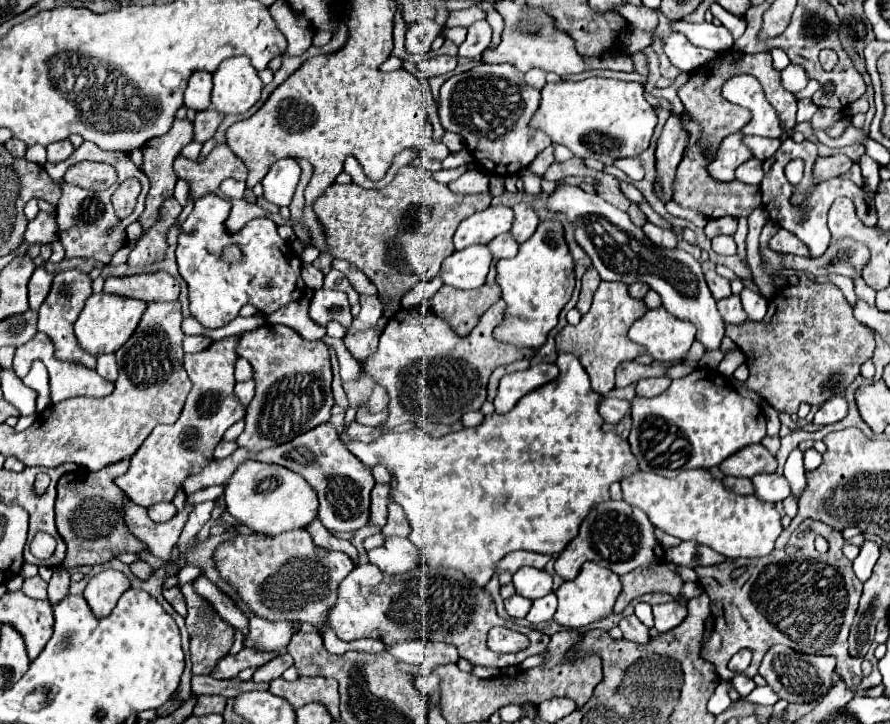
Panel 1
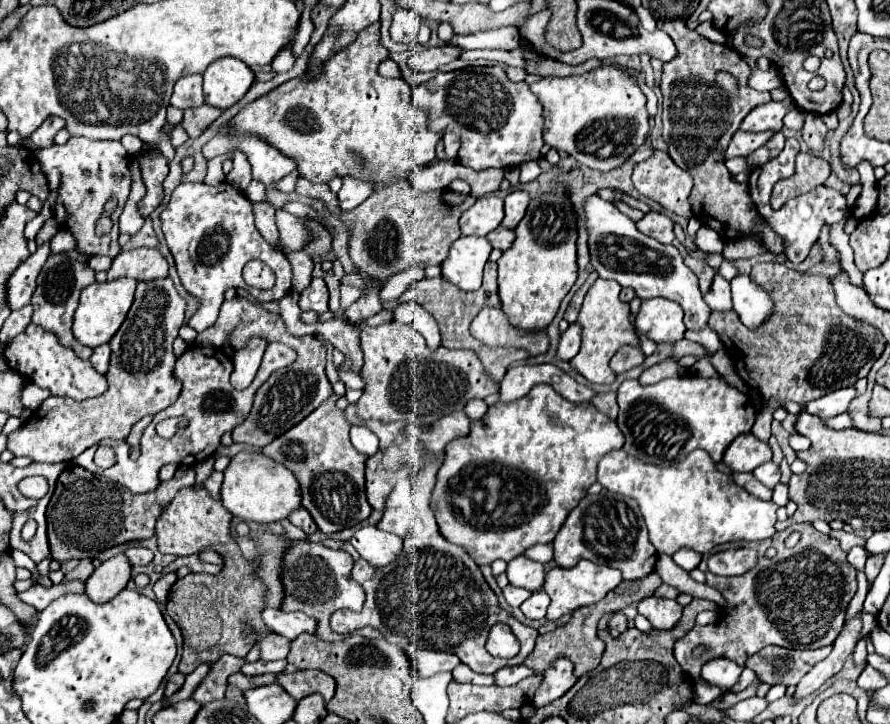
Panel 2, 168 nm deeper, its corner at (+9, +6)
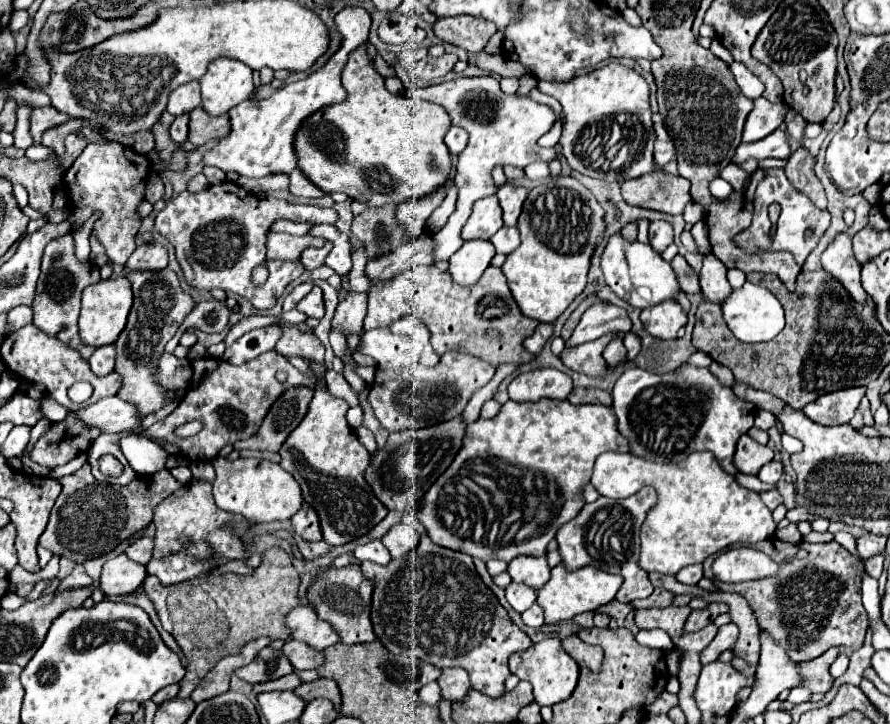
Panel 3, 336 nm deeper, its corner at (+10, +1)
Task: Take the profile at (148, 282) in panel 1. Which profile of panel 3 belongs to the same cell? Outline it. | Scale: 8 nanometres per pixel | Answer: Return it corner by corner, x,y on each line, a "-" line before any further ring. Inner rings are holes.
143,244
139,246
127,260
125,268
131,268
131,270
163,270
167,266
167,248
161,246
161,244

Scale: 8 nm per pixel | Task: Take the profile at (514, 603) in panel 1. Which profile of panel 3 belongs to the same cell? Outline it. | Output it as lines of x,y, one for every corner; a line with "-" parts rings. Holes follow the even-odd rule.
511,582
507,588
505,588
505,594
507,594
507,602
513,606
513,610
517,612
525,612
529,606
535,604
537,600
537,594
531,586
525,586
525,584
517,584
517,582

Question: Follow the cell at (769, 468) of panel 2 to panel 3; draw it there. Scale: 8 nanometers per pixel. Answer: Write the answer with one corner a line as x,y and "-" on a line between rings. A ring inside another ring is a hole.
771,460
769,464
765,464
765,466
759,470
757,476
759,476
763,482
767,482
767,484
775,484
775,482
779,482
781,474
783,474
783,464

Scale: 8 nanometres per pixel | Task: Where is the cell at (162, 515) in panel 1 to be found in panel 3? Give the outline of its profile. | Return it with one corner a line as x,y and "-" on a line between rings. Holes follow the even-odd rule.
319,380
319,390
311,400
305,418
279,450
281,466
295,476
301,486
303,500
317,510
323,540
331,546
341,546
365,536
387,516
387,508
375,498
371,486
363,478
371,454
347,424
347,410
349,404
335,398
327,390
325,380

